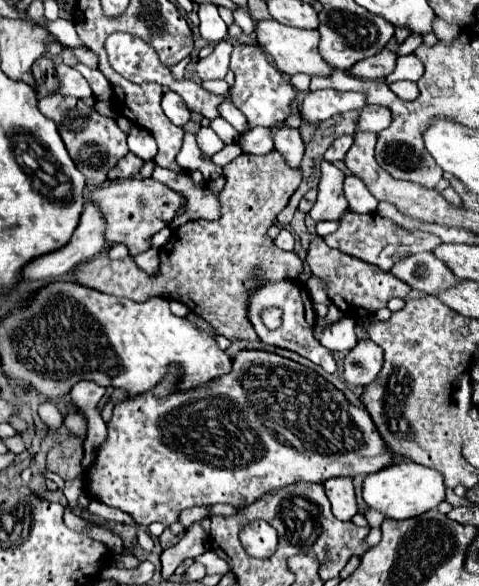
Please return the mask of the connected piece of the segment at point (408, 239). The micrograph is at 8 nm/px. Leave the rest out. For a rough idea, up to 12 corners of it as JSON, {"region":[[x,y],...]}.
{"region":[[347,211],[329,247],[389,271],[431,251],[437,235]]}

